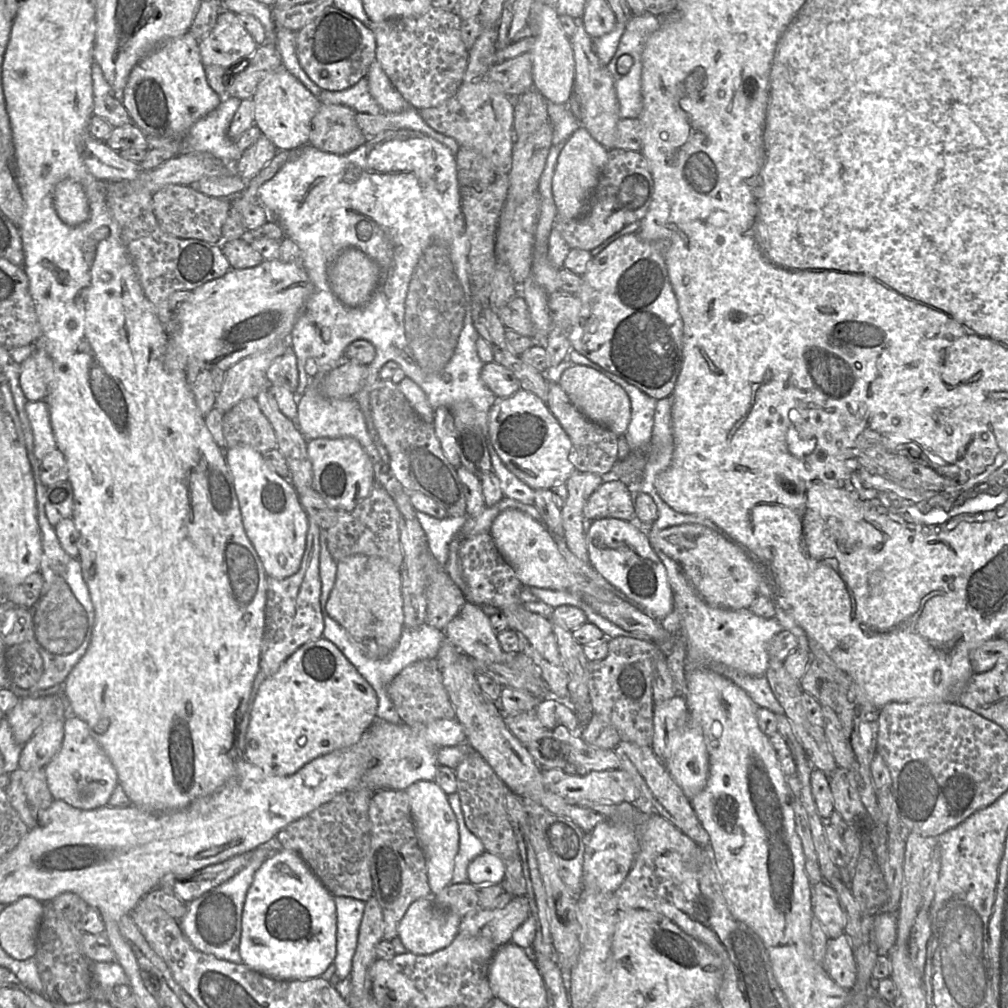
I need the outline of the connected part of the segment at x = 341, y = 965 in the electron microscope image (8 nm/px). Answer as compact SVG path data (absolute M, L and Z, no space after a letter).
M345 896L334 897L336 906L336 956L334 964L340 980L350 976L359 927L366 902Z

